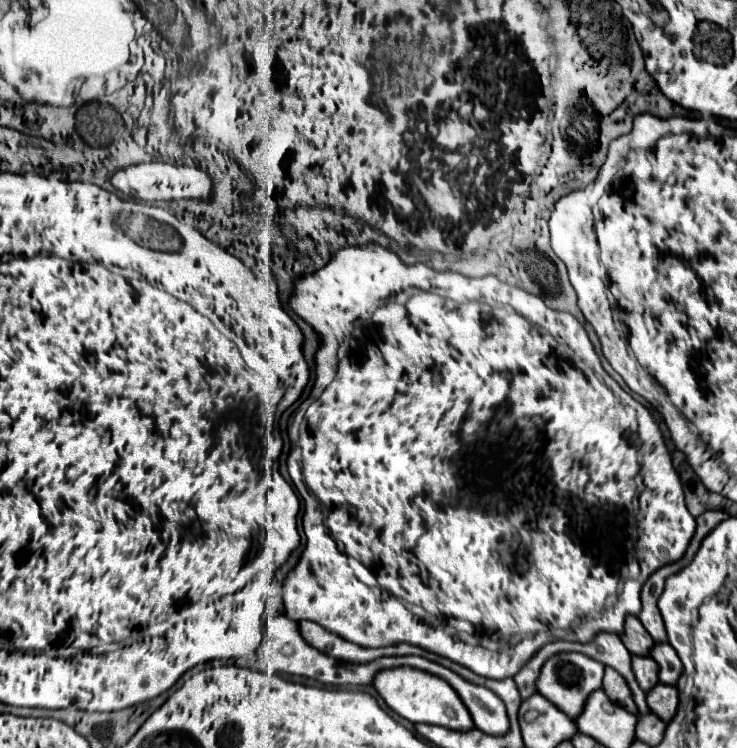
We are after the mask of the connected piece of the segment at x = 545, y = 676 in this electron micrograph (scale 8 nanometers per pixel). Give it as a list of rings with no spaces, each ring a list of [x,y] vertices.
[[[559,652],[559,654],[551,656],[543,664],[535,686],[537,686],[537,692],[543,694],[551,704],[555,704],[569,718],[575,718],[583,710],[583,704],[585,704],[587,696],[593,690],[599,690],[601,688],[603,668],[605,668],[603,664],[599,664],[597,660],[591,660],[585,654],[579,654],[579,652]]]

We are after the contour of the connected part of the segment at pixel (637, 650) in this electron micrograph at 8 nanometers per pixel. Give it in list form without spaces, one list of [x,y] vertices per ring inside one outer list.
[[[631,614],[625,618],[625,626],[623,626],[623,632],[619,634],[619,638],[623,640],[625,648],[631,654],[640,656],[647,656],[651,650],[651,644],[653,644],[651,636],[647,636],[647,630],[639,622],[639,618],[631,616]]]

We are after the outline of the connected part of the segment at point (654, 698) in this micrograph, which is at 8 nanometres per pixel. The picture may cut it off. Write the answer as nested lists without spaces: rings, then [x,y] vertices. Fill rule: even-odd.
[[[657,684],[655,688],[651,688],[647,692],[647,704],[649,704],[649,710],[655,712],[663,722],[671,720],[677,712],[677,704],[679,704],[677,688],[667,686],[667,684]]]

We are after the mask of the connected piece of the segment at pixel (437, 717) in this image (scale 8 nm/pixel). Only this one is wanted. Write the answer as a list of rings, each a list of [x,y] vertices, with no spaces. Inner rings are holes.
[[[409,666],[381,670],[373,678],[373,686],[393,712],[397,712],[399,716],[403,716],[405,720],[413,724],[425,722],[425,724],[437,724],[443,728],[451,728],[451,730],[471,730],[475,726],[467,708],[459,700],[457,692],[447,682],[443,682],[439,676],[433,676],[429,672],[415,670]]]

